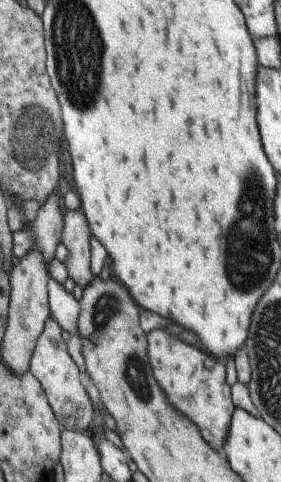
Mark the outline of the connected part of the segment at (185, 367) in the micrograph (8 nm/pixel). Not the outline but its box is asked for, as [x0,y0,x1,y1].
[146,329,235,451]

